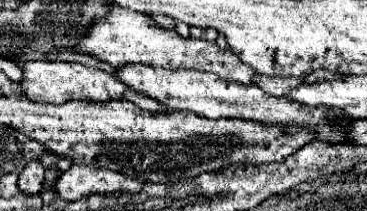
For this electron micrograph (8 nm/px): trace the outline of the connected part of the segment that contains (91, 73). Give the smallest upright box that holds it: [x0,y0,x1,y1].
[21,61,167,111]

